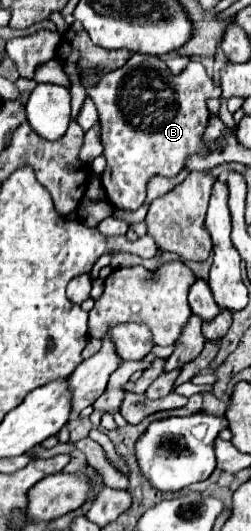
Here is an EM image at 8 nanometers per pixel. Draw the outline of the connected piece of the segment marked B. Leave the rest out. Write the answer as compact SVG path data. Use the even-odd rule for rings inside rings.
M133 54L127 64L119 70L113 70L109 74L103 74L97 82L97 86L89 86L87 96L95 102L99 120L101 120L101 138L105 152L106 168L101 176L103 188L107 192L107 200L121 210L135 212L147 194L147 182L153 176L177 176L183 170L183 164L193 154L207 154L207 146L201 142L203 132L209 122L207 112L207 100L221 96L221 86L215 84L205 68L191 60L189 66L179 74L173 76L165 62L157 56L145 56L145 54Z

